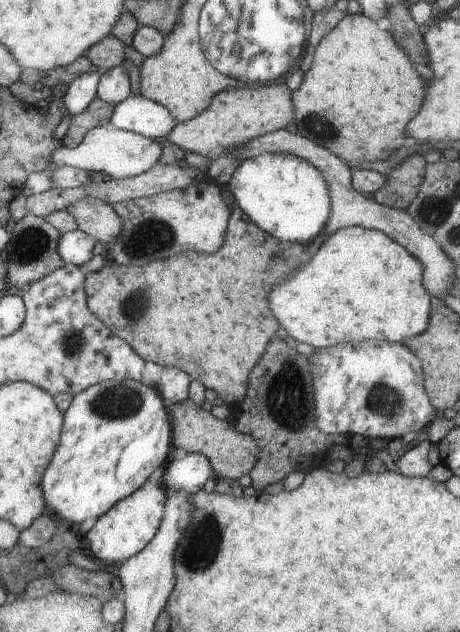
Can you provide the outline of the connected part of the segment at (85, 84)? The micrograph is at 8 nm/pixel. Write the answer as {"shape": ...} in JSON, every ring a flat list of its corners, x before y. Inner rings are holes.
{"shape":[[96,68,91,69,91,72,87,71,87,73,77,75,71,81,67,95,63,98,71,116,86,110,94,102,98,94,98,83,101,79,102,72]]}

